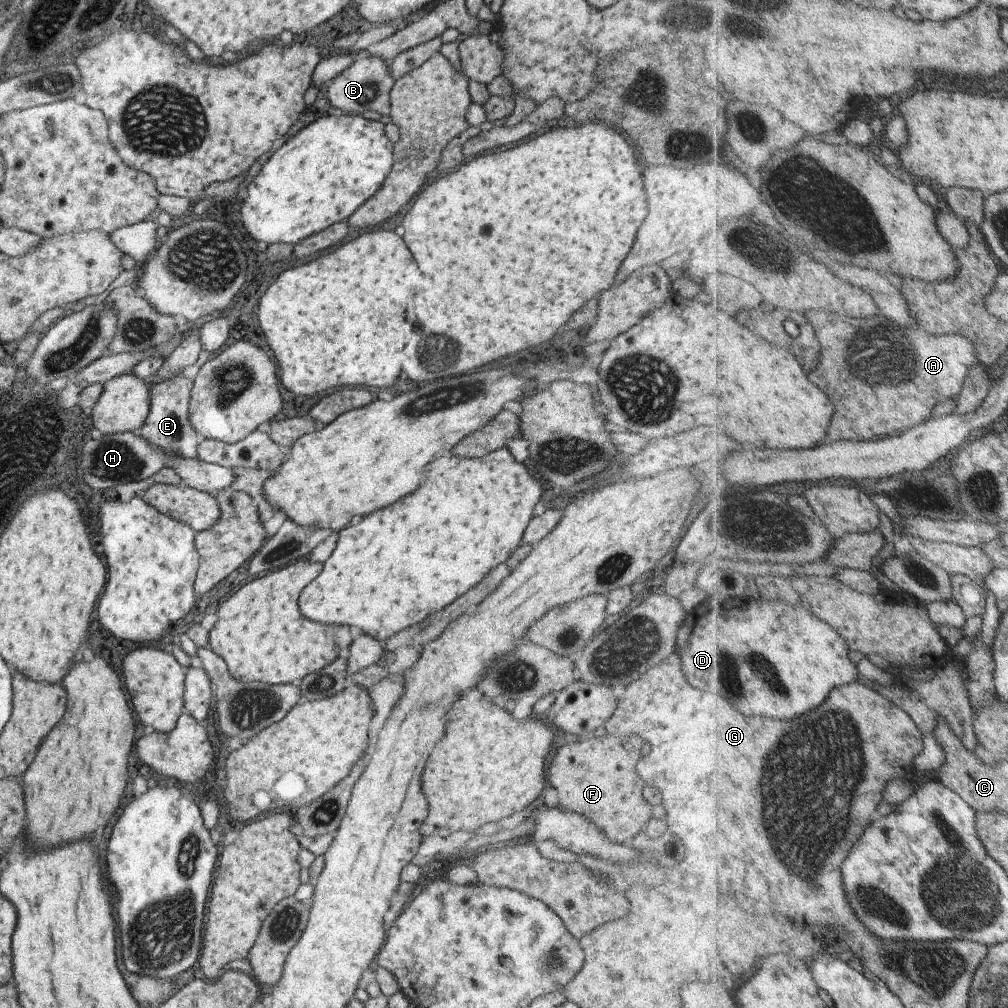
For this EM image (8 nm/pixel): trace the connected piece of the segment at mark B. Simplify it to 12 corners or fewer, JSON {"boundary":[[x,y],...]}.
{"boundary":[[355,57],[327,86],[331,105],[388,114],[387,63]]}

